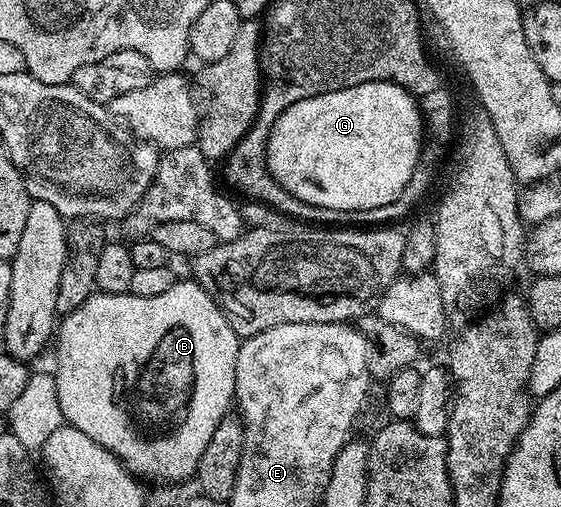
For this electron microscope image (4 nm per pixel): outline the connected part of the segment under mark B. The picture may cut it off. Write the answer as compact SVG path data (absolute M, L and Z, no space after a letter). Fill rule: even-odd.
M180 279L165 294L157 294L157 298L141 298L128 293L109 294L96 291L77 310L62 317L57 324L57 339L54 341L55 368L53 375L57 386L57 402L61 406L61 414L66 423L72 424L81 434L89 434L93 442L105 446L124 466L140 481L147 480L187 480L196 475L198 459L208 446L218 423L228 415L227 407L232 407L235 398L235 367L239 353L240 337L231 329L227 315L219 309L218 304L206 290L194 279Z

